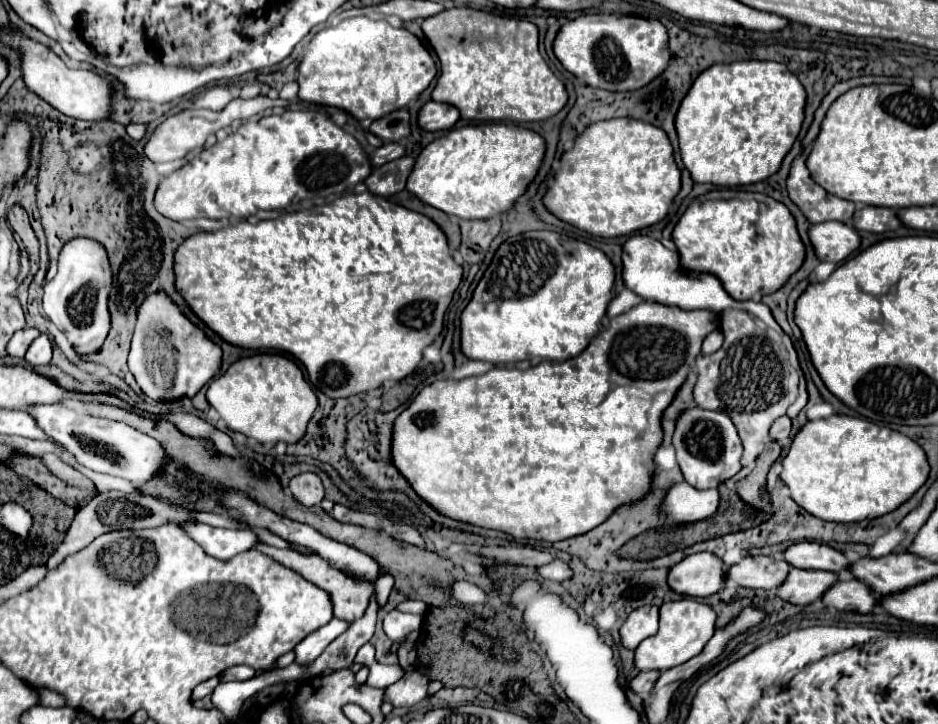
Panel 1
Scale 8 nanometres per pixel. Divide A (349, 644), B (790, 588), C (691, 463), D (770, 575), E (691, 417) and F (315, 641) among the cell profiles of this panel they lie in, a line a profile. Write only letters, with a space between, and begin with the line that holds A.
A
B
C E
D
F

